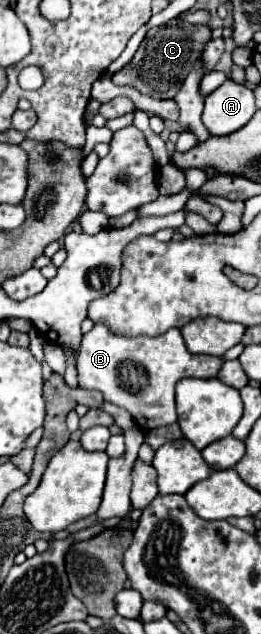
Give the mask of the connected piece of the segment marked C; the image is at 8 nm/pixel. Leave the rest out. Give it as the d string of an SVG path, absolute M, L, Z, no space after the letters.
M180 17L168 21L166 25L152 27L140 43L132 61L112 75L112 83L136 87L140 93L150 95L154 99L172 99L210 39L212 33L208 25L192 25Z

